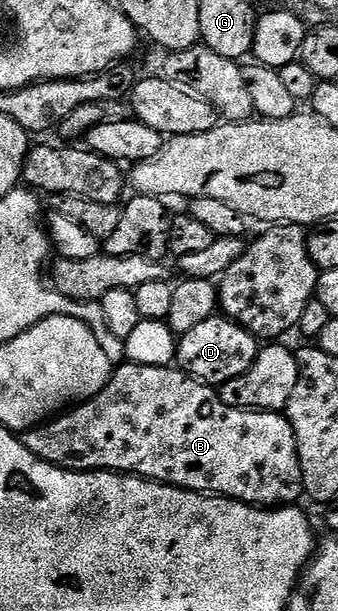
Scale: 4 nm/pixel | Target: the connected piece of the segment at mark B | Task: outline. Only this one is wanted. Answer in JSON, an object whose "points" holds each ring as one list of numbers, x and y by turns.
{"points":[[124,363,119,366,113,372,112,377,106,383,106,387,97,397,92,397,88,401,79,402,75,407,69,408,67,411,61,412,59,415,51,418,47,423,43,425,37,425,36,428,27,430,22,437,24,446,31,451,34,455,38,455,38,459,42,459,46,463,51,465,57,465,59,469,74,469,77,473,91,473,93,471,107,471,109,473,126,473,129,475,135,475,138,477,146,477,150,481,161,481,163,485,177,485,180,489,189,489,195,493,207,493,213,497,229,497,235,501,241,501,247,505,255,505,257,507,292,507,297,504,296,501,299,497,305,496,304,480,302,479,302,467,300,466,300,460,298,459,298,451,296,450,296,436,292,430,292,425,289,423,287,416,280,413,258,413,251,409,235,409,230,407,226,403,222,403,219,392,211,385,205,385,203,381,195,381,193,377,189,377,187,373,180,372,176,367,154,367,153,365,133,365,131,363]]}

